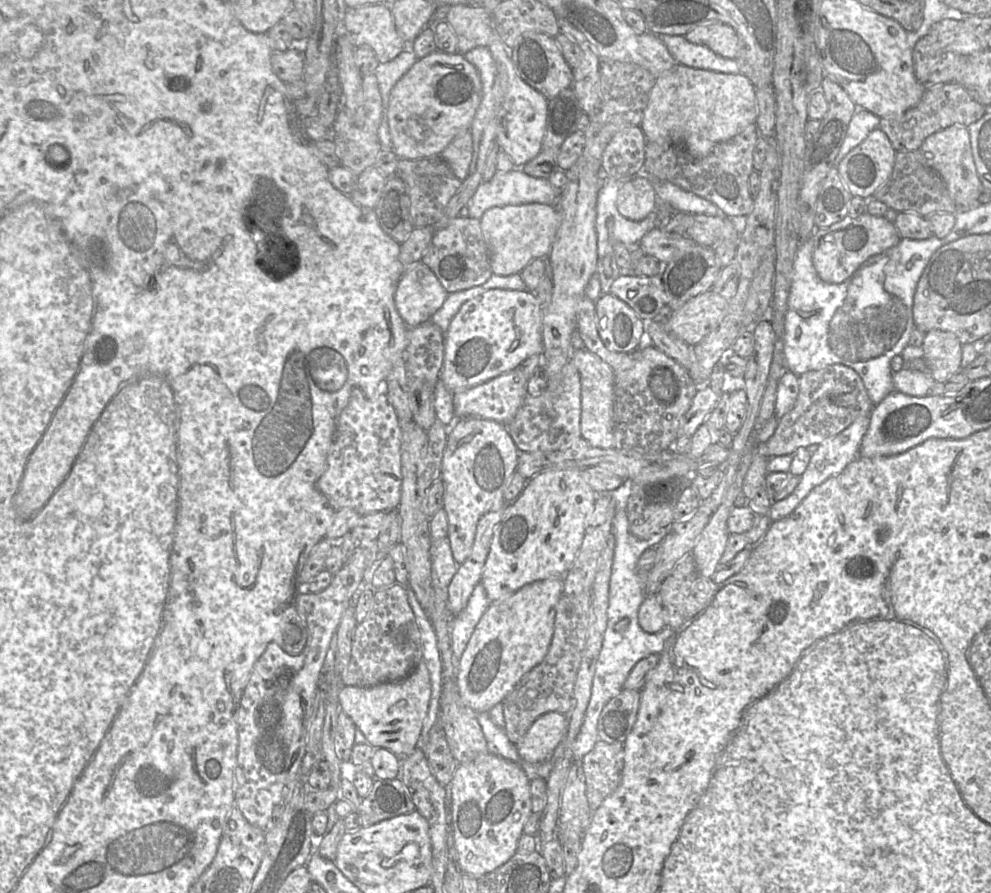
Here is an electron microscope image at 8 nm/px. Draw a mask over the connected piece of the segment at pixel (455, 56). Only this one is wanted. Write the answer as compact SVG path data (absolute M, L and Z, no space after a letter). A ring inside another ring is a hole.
M435 50L418 59L390 93L388 124L392 151L399 159L440 155L459 133L470 129L481 96L478 71L462 54Z

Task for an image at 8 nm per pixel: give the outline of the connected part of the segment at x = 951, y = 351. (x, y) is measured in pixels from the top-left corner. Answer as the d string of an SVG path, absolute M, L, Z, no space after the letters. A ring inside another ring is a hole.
M931 330L921 345L927 373L935 382L943 382L962 370L962 344L955 334Z

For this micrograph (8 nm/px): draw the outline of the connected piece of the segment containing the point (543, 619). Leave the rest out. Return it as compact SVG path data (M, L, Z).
M552 577L490 604L462 654L455 676L462 700L475 713L489 713L545 658L553 638L556 605L563 594L563 577Z

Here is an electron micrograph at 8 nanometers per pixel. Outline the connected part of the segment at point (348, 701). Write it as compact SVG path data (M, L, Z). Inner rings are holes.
M421 661L404 679L381 682L370 687L342 686L338 698L340 709L362 731L368 744L385 748L397 756L409 755L424 739L421 739L423 721L427 715L431 694L428 669Z

